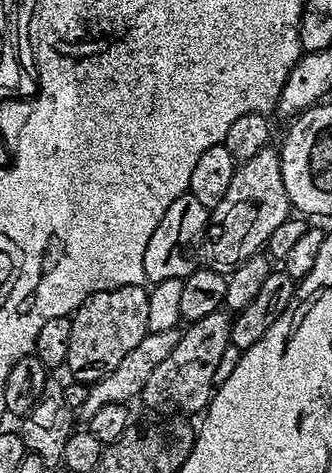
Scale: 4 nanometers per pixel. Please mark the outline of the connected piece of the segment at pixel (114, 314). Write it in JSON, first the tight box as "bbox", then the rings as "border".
{"bbox":[64,282,149,385],"border":[[[138,282],[128,286],[99,290],[75,307],[70,316],[72,338],[68,338],[68,358],[64,365],[79,384],[92,385],[104,378],[129,352],[140,343],[148,331],[149,291]]]}

